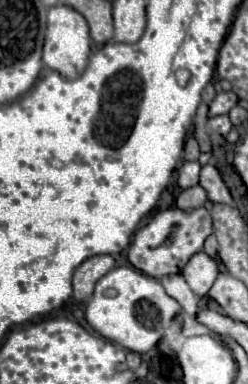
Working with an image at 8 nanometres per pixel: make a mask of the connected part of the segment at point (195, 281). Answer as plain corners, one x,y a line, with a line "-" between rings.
198,251
196,255
190,257
190,261
186,263
186,267
182,269
182,275
186,279
186,283
190,285
190,289
202,297
208,293
208,289
212,287
212,283
216,281
220,273
220,265
216,259
212,259
210,255
206,255
204,251

